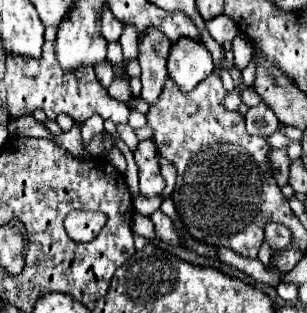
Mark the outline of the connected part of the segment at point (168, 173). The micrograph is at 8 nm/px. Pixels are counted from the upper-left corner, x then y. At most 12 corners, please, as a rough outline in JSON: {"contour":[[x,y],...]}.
{"contour":[[161,158],[161,174],[165,190],[161,196],[171,196],[175,186],[175,168]]}

